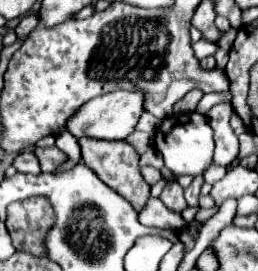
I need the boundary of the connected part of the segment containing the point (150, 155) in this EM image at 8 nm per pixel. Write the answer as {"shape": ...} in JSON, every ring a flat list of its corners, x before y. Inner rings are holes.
{"shape":[[151,149,142,155,142,167,144,165,154,165,155,168,161,170,164,167,164,160,158,151]]}

